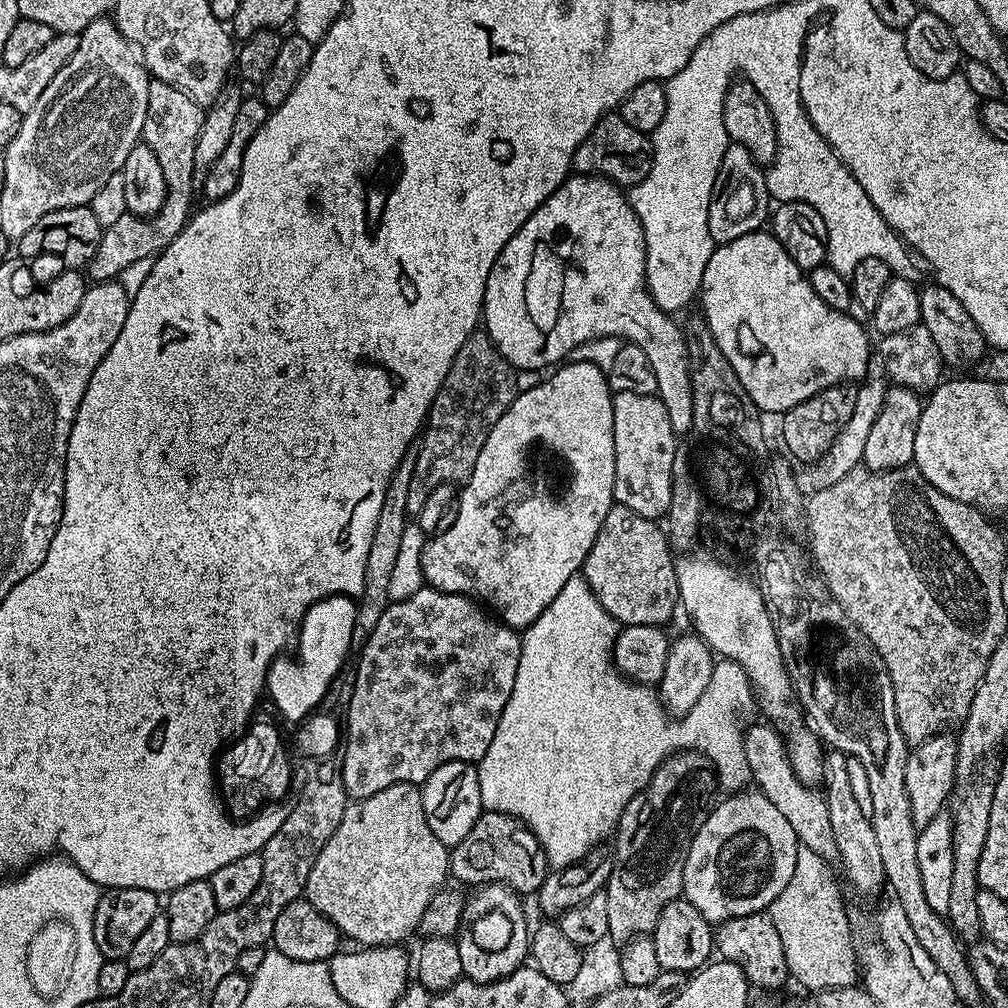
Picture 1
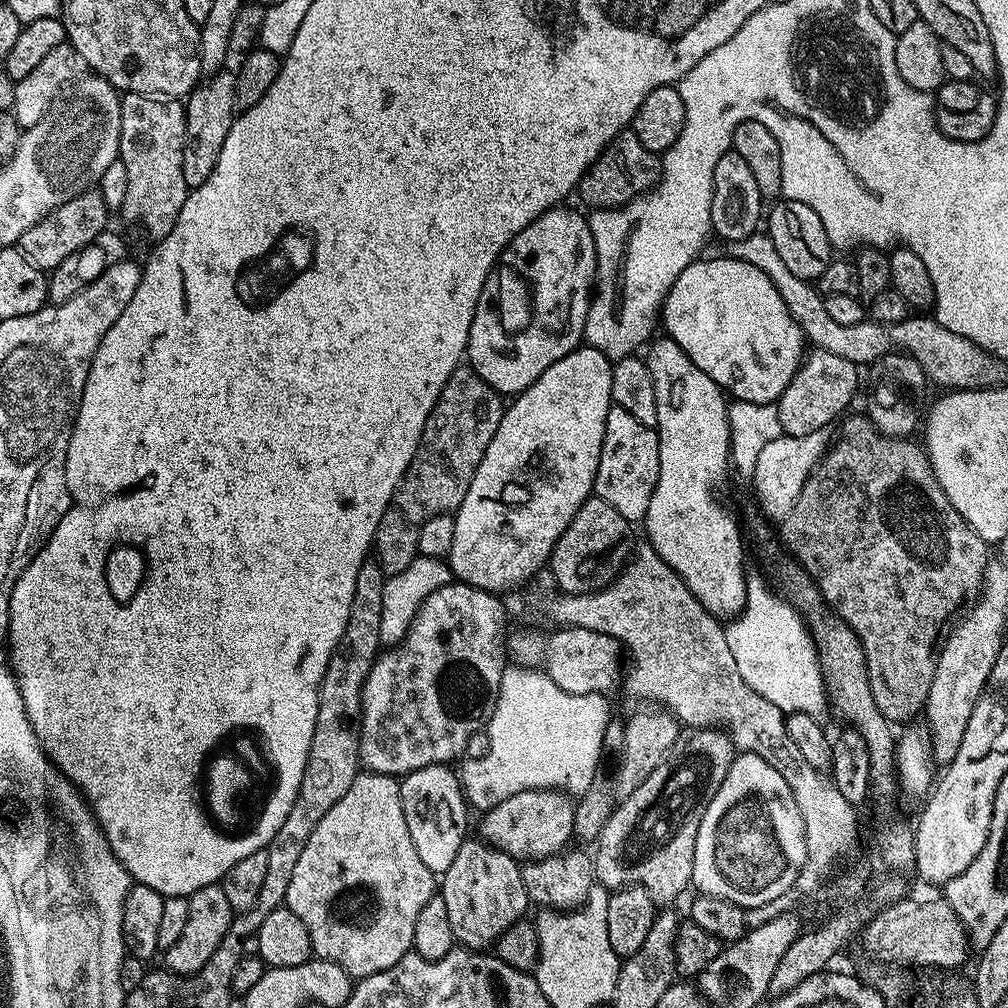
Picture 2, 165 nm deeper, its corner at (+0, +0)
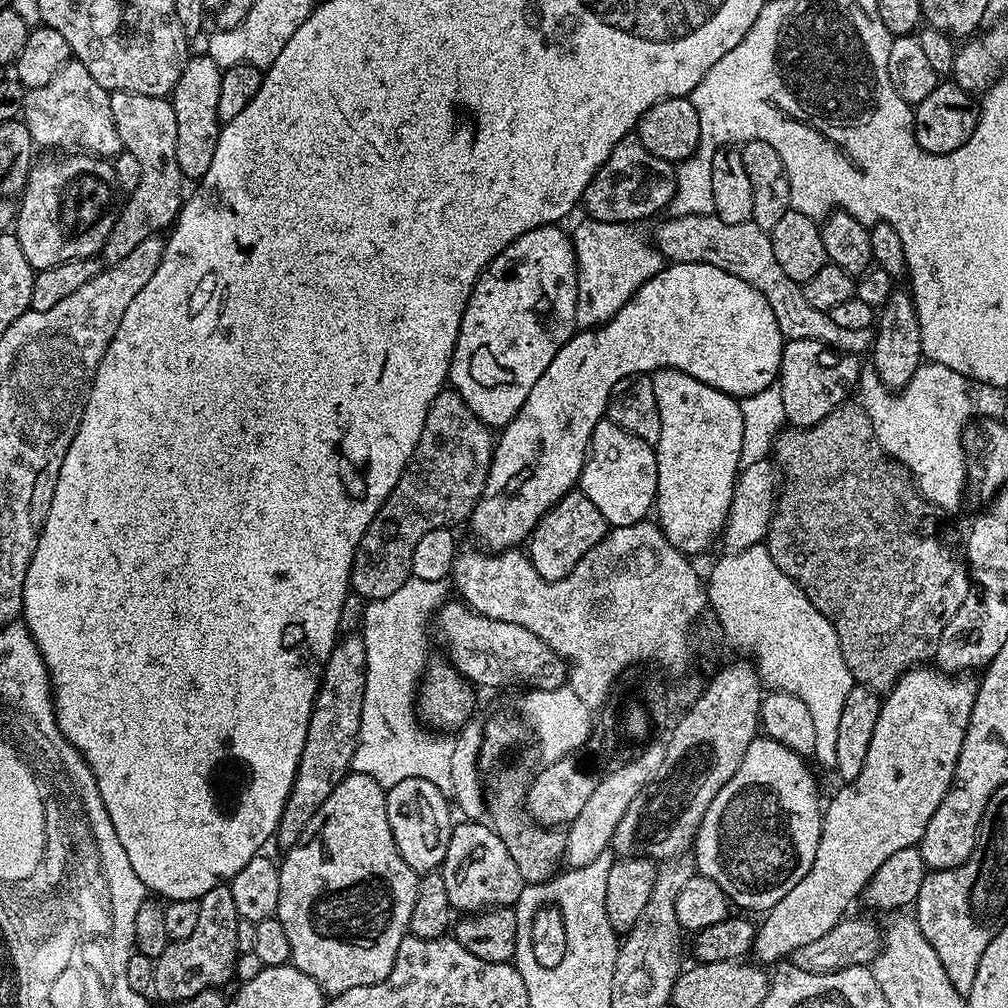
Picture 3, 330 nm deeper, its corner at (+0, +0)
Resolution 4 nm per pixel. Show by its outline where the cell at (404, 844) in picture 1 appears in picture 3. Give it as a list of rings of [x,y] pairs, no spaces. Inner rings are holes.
[[[349,771],[278,864],[280,885],[275,919],[282,922],[282,930],[286,930],[290,940],[290,964],[308,975],[329,997],[354,990],[354,986],[385,980],[394,966],[398,946],[409,935],[410,910],[414,910],[414,898],[418,898],[420,876],[396,849],[386,814],[387,801],[380,784],[361,772]]]

